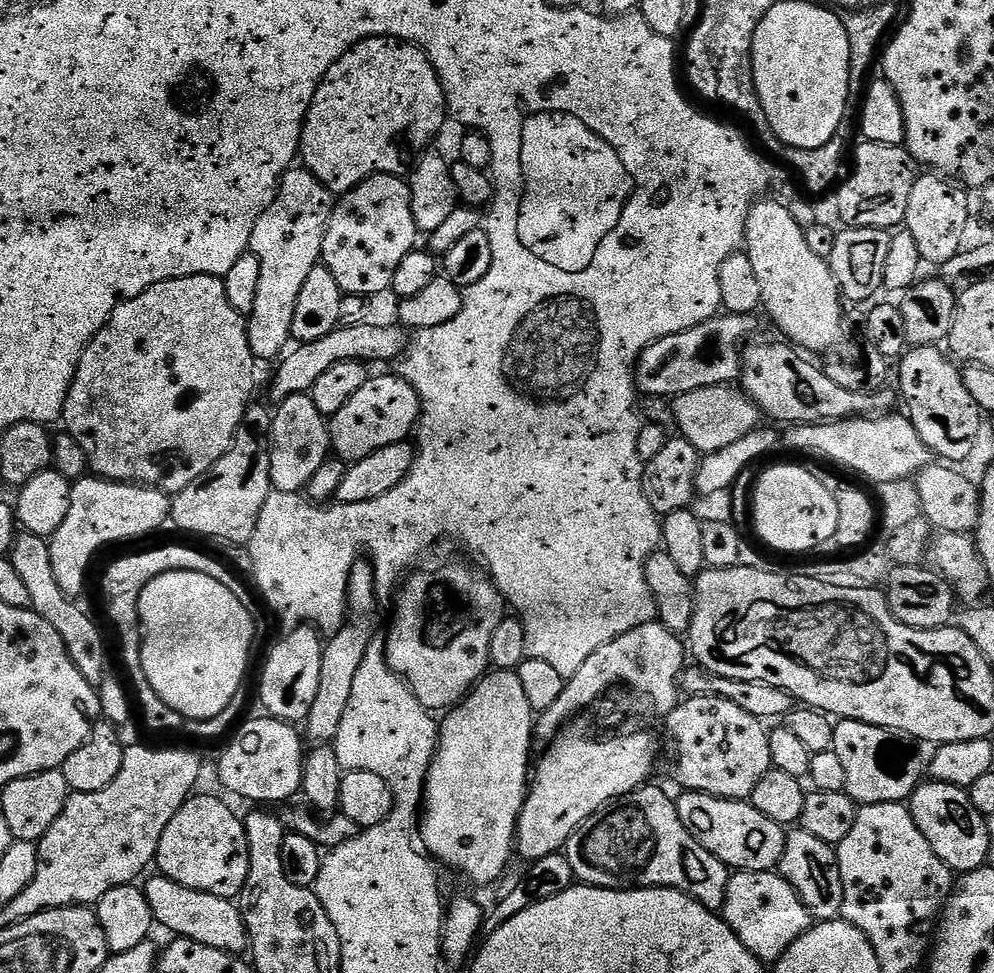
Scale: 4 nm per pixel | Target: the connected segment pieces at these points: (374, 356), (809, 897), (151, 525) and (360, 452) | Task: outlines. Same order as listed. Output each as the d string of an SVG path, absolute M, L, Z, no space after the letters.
M371 322L350 324L335 328L330 334L326 334L326 338L318 338L318 342L297 343L296 349L293 347L275 365L275 367L277 366L275 399L281 401L291 396L311 393L314 382L318 382L318 378L322 378L322 374L326 374L326 370L330 370L330 366L343 360L369 362L368 360L393 359L392 361L395 361L403 356L406 347L405 329L400 326L395 327L391 328L388 324L371 324Z
M802 830L789 831L784 837L784 853L778 871L786 882L790 882L800 901L817 921L835 920L841 915L844 891L840 867L836 861L836 848L833 845L822 842L822 838L814 838L814 834L806 834Z
M95 474L75 481L70 494L70 510L66 510L66 522L62 522L48 540L50 566L54 566L58 586L62 586L67 596L80 598L84 592L84 579L88 576L88 563L95 558L99 548L158 531L164 523L169 523L171 511L169 493L156 486L105 480Z
M373 375L356 394L330 417L331 451L345 462L366 458L382 446L405 443L413 435L420 418L420 399L403 376Z

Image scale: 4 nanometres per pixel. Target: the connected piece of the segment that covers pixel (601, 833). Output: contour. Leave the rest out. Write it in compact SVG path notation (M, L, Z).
M652 787L635 788L630 794L614 798L573 830L566 845L573 877L591 888L677 888L679 892L693 896L711 912L719 913L726 898L730 875L728 865L714 858L714 854L710 854L710 850L699 844L690 830L682 826L675 799L671 795L668 797L662 789Z

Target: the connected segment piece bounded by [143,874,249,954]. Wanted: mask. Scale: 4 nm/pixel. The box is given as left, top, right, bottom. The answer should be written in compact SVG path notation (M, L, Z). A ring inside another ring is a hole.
M159 874L152 875L147 877L148 884L145 883L143 889L150 902L152 919L159 927L161 924L166 931L173 932L173 937L202 942L206 946L214 946L214 950L240 954L243 948L245 951L249 947L248 931L239 903L214 894L190 890Z

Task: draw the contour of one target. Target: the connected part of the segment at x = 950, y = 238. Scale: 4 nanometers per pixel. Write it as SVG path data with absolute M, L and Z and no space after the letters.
M943 174L917 175L914 190L910 190L903 227L913 235L918 245L918 254L925 265L939 266L950 262L950 258L954 258L965 247L964 231L968 228L967 194L959 183Z

